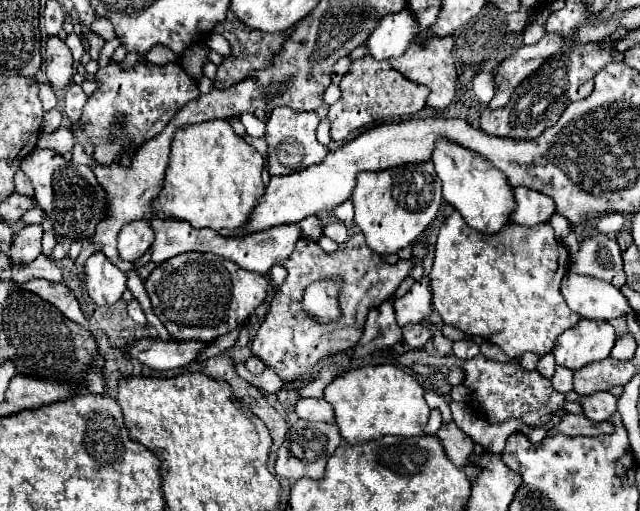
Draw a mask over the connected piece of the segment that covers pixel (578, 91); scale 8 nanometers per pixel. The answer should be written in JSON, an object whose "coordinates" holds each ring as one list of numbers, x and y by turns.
{"coordinates":[[603,42,569,50,559,60,547,60,529,78,525,78,519,88,513,90,507,106,499,110,489,110,489,108,483,110,481,130,493,136,503,136,503,138,523,138,523,140,537,138,543,130,551,128,551,124,555,124,561,118,561,114,571,102,587,98,591,94,593,78,603,66,607,66,609,62,621,62,621,60,623,60,623,54,603,48]]}

